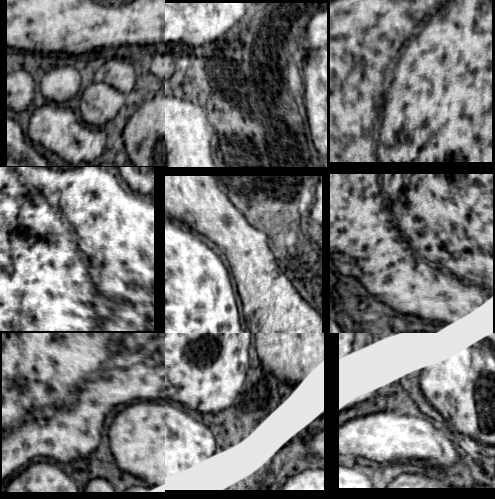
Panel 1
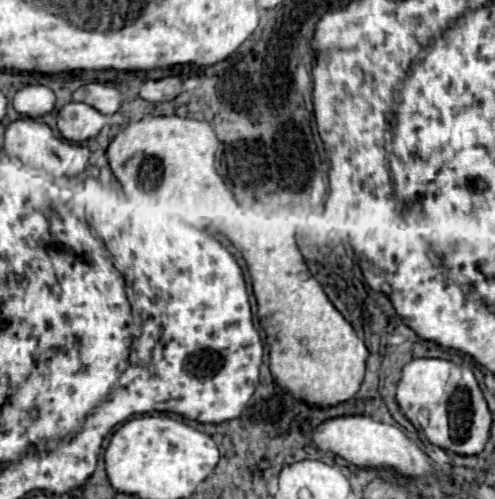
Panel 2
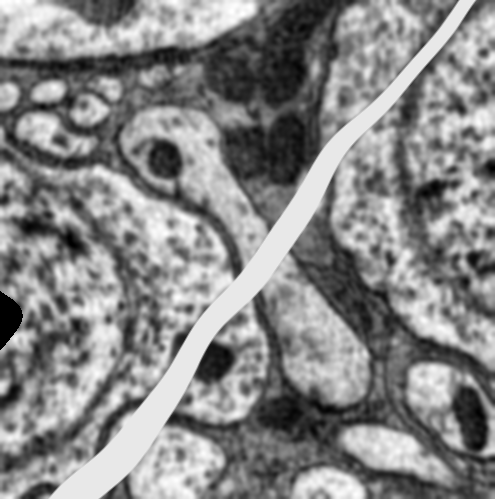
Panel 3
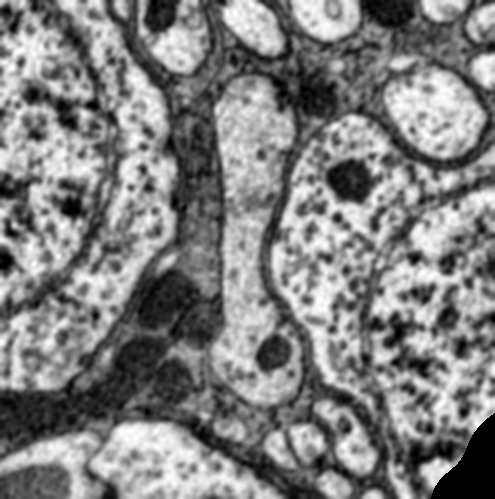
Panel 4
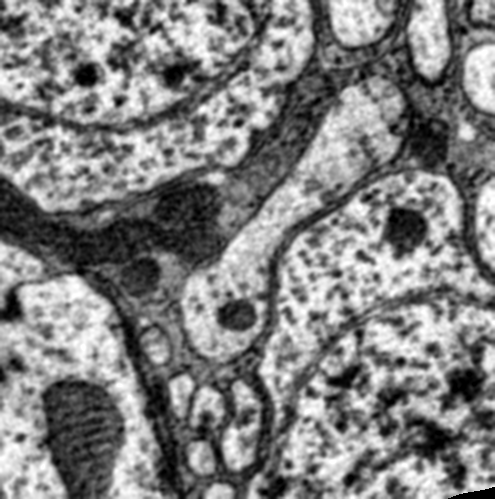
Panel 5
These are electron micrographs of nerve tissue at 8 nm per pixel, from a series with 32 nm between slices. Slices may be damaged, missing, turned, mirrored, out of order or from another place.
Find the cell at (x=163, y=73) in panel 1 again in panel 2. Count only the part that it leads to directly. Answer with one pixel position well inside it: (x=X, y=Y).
(x=160, y=91)

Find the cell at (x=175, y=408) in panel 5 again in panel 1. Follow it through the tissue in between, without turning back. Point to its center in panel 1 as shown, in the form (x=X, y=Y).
(x=120, y=75)

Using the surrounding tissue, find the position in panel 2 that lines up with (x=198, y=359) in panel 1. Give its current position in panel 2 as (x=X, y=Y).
(x=198, y=370)

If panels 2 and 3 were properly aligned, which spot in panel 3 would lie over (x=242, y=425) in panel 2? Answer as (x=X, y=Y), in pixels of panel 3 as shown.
(x=251, y=428)

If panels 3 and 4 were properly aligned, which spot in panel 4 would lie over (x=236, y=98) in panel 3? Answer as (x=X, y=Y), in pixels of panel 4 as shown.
(x=178, y=365)

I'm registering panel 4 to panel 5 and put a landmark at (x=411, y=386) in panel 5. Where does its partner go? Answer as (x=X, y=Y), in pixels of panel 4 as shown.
(x=453, y=299)

